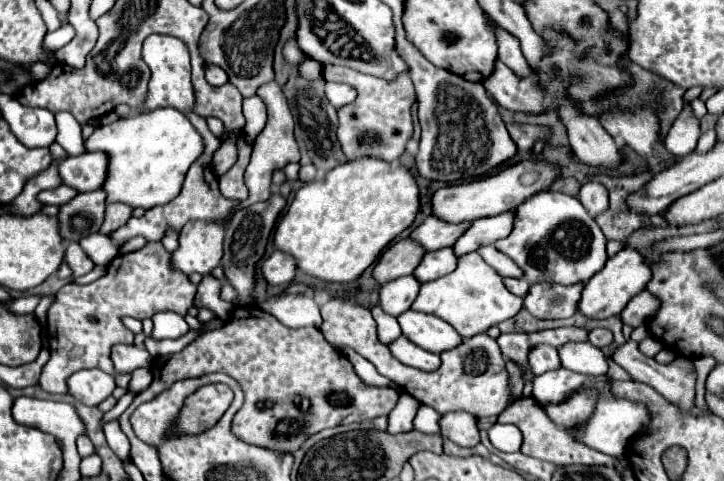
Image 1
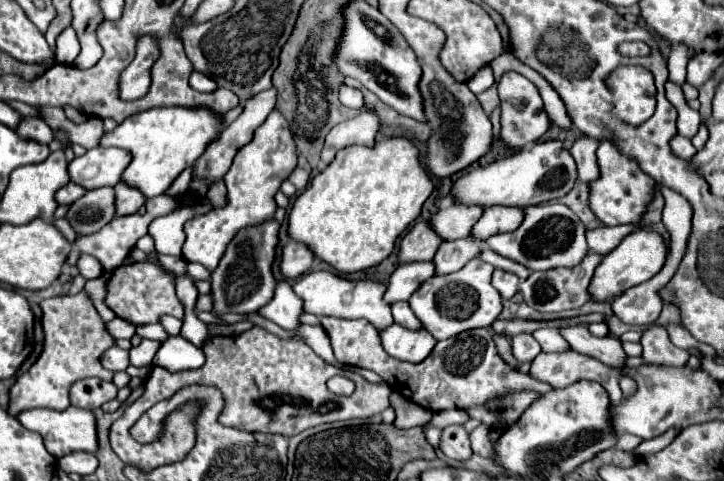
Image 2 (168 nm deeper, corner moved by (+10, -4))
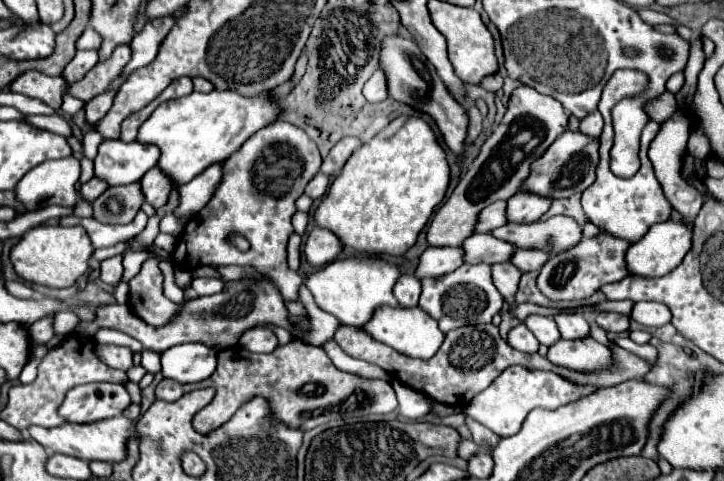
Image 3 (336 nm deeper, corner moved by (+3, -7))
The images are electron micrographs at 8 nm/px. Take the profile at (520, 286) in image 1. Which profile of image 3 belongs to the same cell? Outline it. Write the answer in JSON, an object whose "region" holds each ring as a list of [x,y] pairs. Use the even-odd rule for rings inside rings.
{"region":[[[500,263],[500,265],[492,265],[492,279],[496,289],[502,293],[502,297],[512,303],[514,301],[514,293],[520,281],[520,271],[516,265],[512,263]]]}

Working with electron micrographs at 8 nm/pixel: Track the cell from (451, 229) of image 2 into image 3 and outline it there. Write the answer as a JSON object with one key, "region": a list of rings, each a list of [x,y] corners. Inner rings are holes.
{"region":[[[494,201],[492,205],[488,205],[480,213],[476,233],[490,233],[494,227],[500,227],[504,223],[508,223],[508,219],[506,219],[506,201]]]}

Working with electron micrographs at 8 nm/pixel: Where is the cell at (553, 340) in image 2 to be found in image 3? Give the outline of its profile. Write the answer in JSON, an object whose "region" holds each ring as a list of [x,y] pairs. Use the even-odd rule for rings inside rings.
{"region":[[[528,315],[524,319],[524,325],[534,333],[534,337],[544,343],[544,345],[552,345],[556,343],[556,339],[560,339],[560,333],[558,333],[558,327],[554,323],[552,317],[542,317],[542,315]]]}

